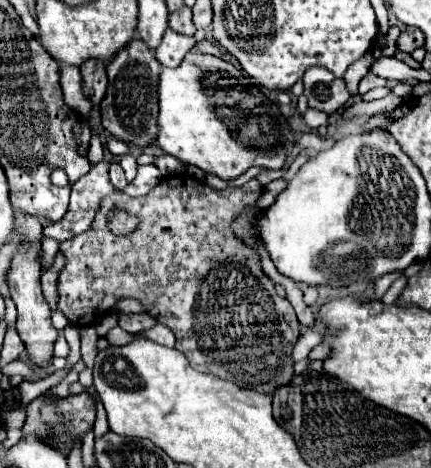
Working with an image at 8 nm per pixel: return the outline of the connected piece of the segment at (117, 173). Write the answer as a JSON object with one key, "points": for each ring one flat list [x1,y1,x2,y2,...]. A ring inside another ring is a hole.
{"points":[[111,163,111,167,109,167,109,177,111,177,111,183,115,185,115,189,125,189,127,187,127,181,125,181,125,173,123,173,123,169,121,169,121,165,119,163]]}

